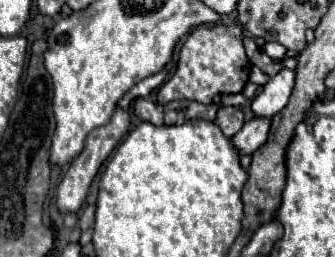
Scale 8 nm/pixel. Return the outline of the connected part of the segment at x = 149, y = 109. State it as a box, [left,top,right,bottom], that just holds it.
[132,98,162,126]

